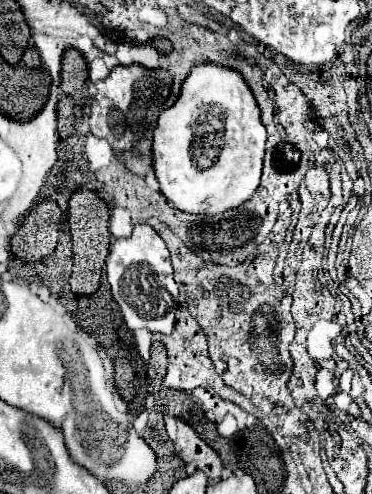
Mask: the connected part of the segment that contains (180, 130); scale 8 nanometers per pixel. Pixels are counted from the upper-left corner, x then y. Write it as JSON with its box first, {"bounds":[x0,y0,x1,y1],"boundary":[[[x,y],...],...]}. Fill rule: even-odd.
{"bounds":[153,62,267,214],"boundary":[[[197,62],[181,84],[173,106],[165,108],[153,132],[153,168],[163,196],[175,208],[189,214],[219,214],[247,202],[259,186],[263,170],[267,128],[261,122],[257,100],[245,78],[233,68],[213,62]]]}

